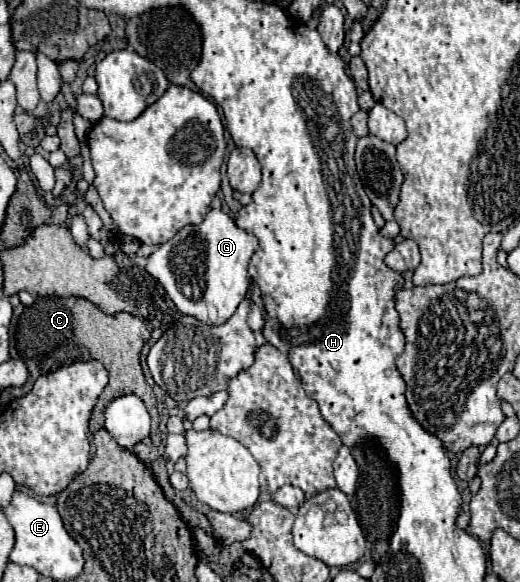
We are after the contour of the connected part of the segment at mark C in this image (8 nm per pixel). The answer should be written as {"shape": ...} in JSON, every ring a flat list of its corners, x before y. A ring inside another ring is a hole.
{"shape":[[36,298,32,306,28,306,22,316,18,318,16,326,16,348,26,362,30,370,30,380,26,386,22,386,22,394,32,388,36,378,44,372,54,372,64,364,70,364,74,360,100,360,104,368,108,370,108,384,106,384,106,394,100,394,98,404,92,410,90,416,90,428,92,432,100,430,104,426,104,408,108,402,116,396,124,394,136,394,144,400,152,424,150,438,158,446,160,444,160,432,158,432,158,410,156,410,156,396,152,388,146,384,146,378,140,368,140,350,144,346,144,336,150,334,146,324,128,314,128,312,118,312,114,316,100,312,92,302,84,298]]}

